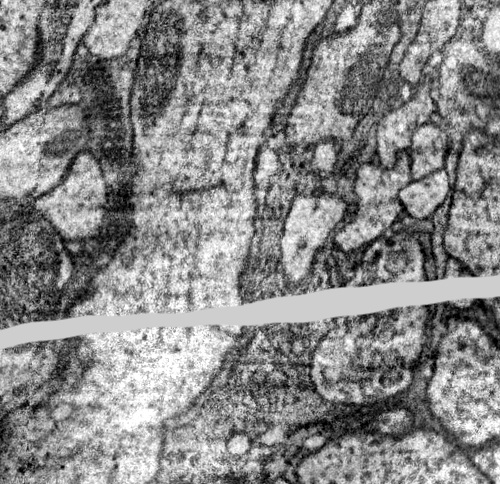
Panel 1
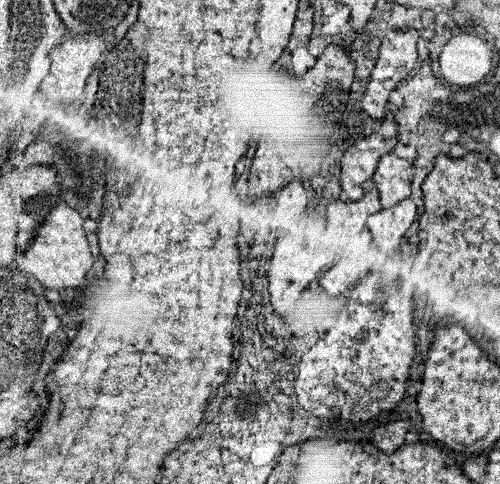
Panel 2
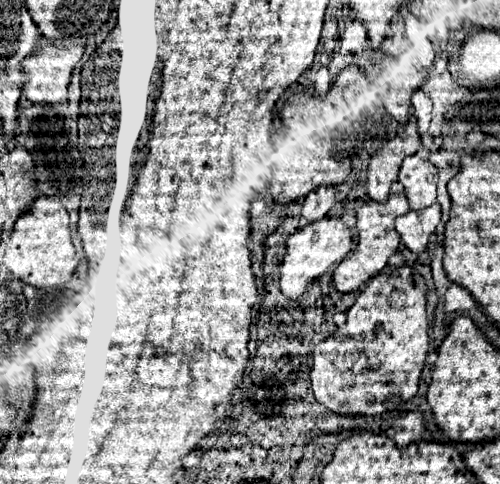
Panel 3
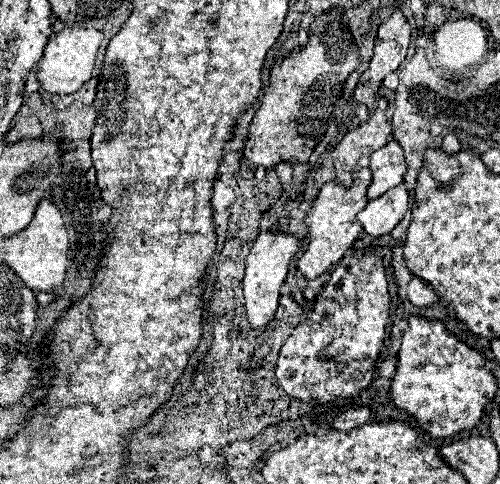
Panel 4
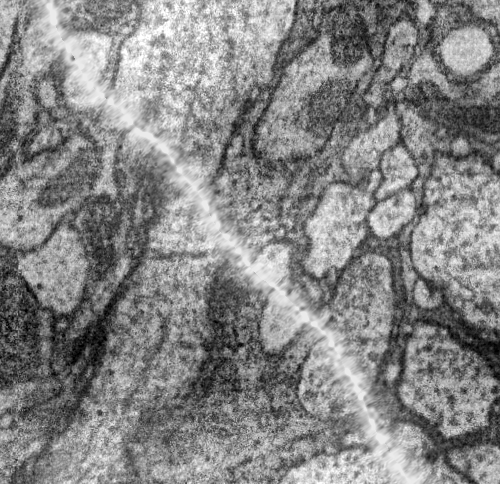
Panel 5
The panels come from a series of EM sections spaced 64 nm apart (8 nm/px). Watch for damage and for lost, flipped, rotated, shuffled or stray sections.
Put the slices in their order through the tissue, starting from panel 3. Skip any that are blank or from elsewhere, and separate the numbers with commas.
3, 2, 1, 4, 5

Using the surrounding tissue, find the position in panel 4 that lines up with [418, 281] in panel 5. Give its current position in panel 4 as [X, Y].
[409, 277]

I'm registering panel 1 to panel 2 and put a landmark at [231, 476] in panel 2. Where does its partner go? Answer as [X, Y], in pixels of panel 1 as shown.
[240, 454]

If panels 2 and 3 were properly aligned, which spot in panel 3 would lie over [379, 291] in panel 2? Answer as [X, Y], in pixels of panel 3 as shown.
[391, 286]

